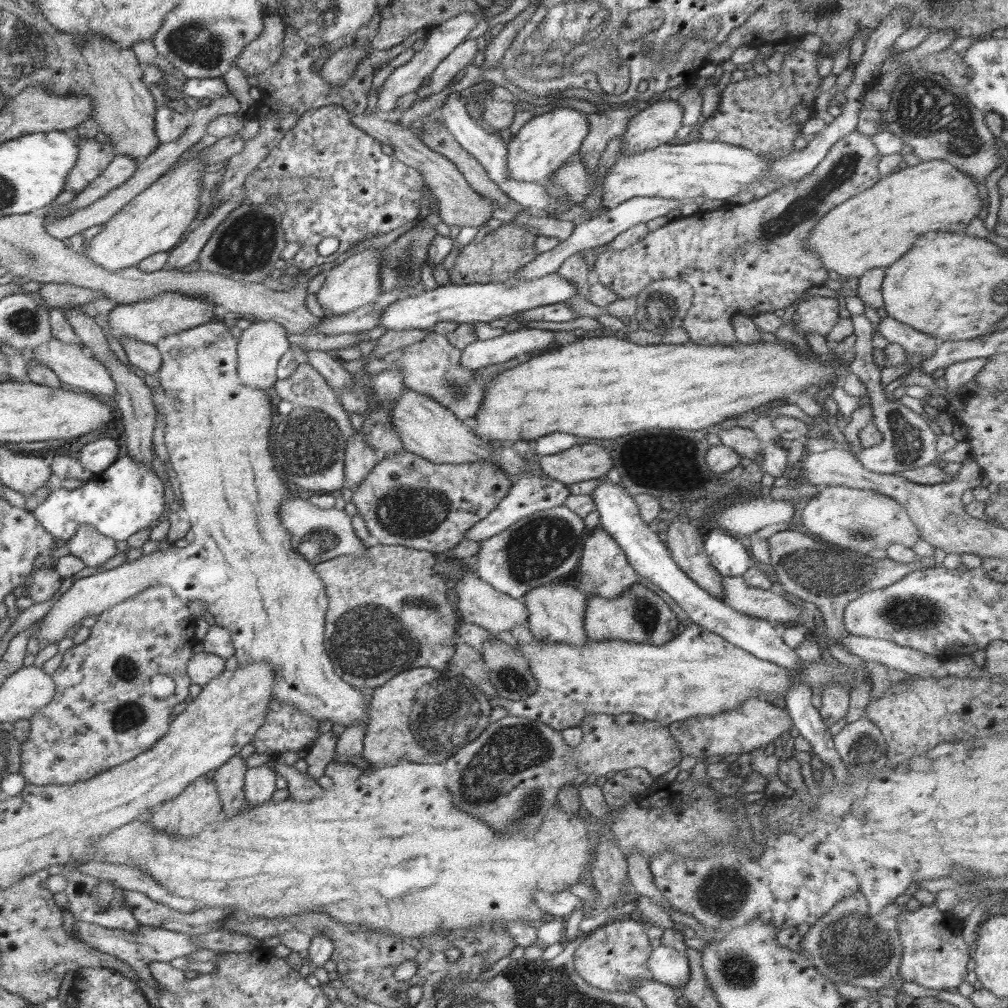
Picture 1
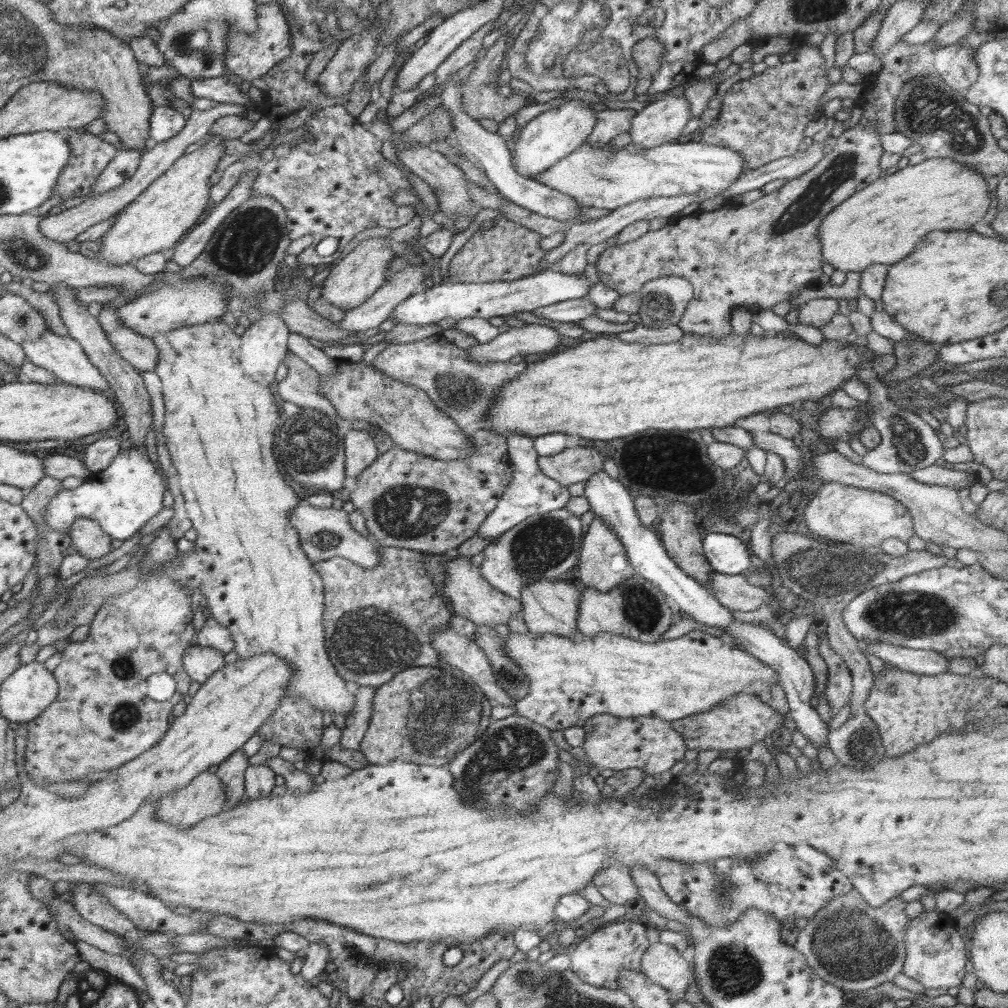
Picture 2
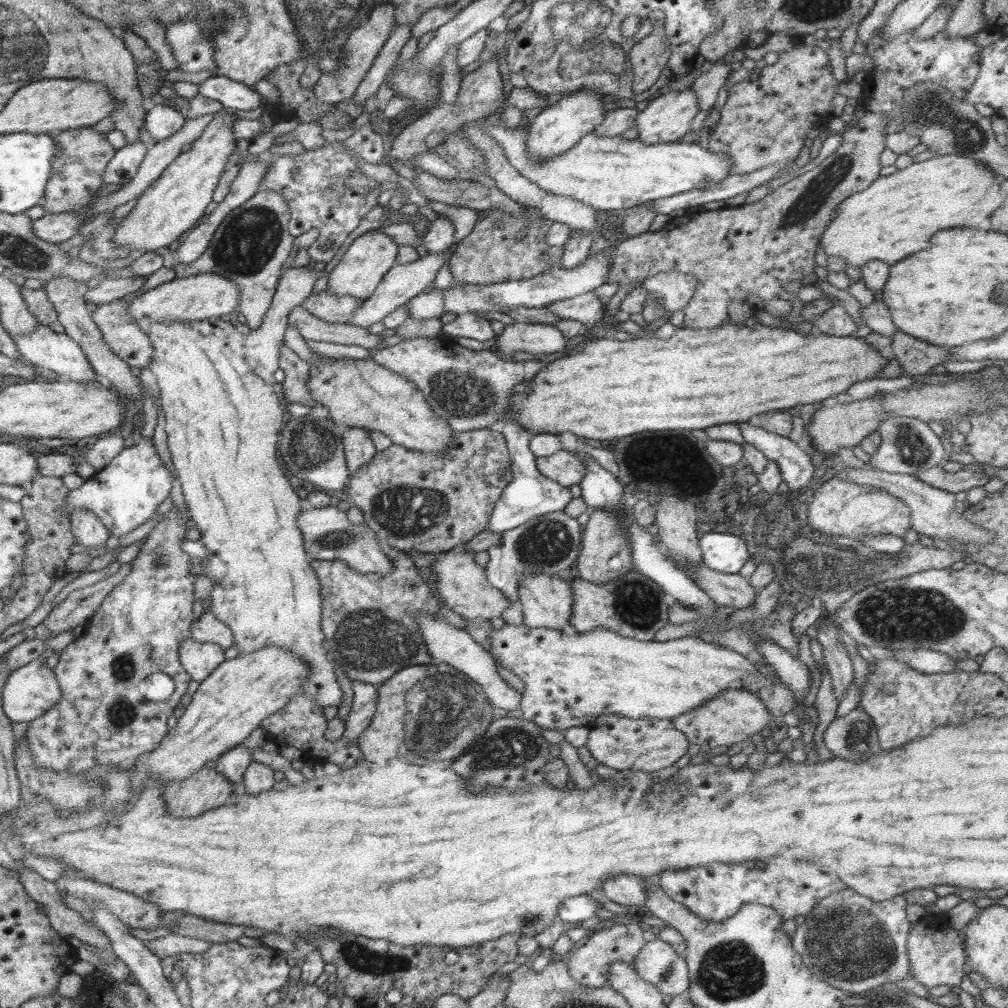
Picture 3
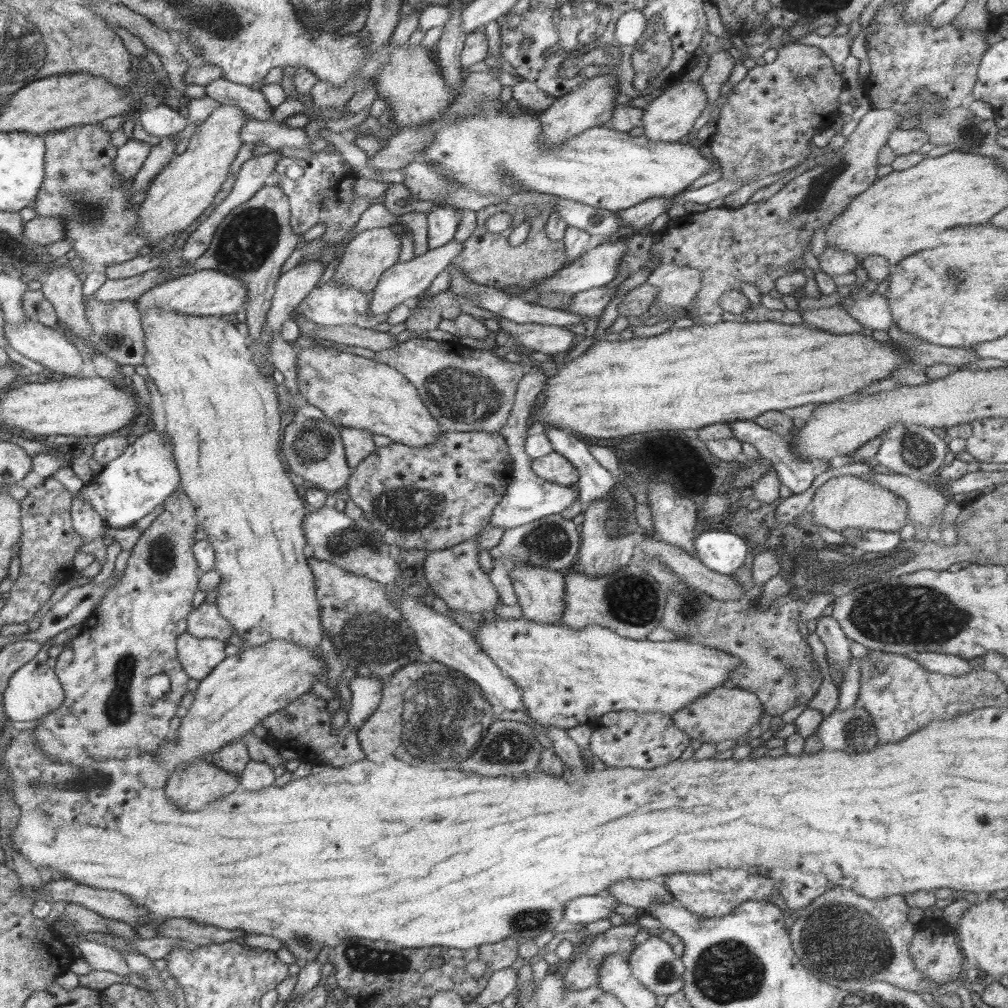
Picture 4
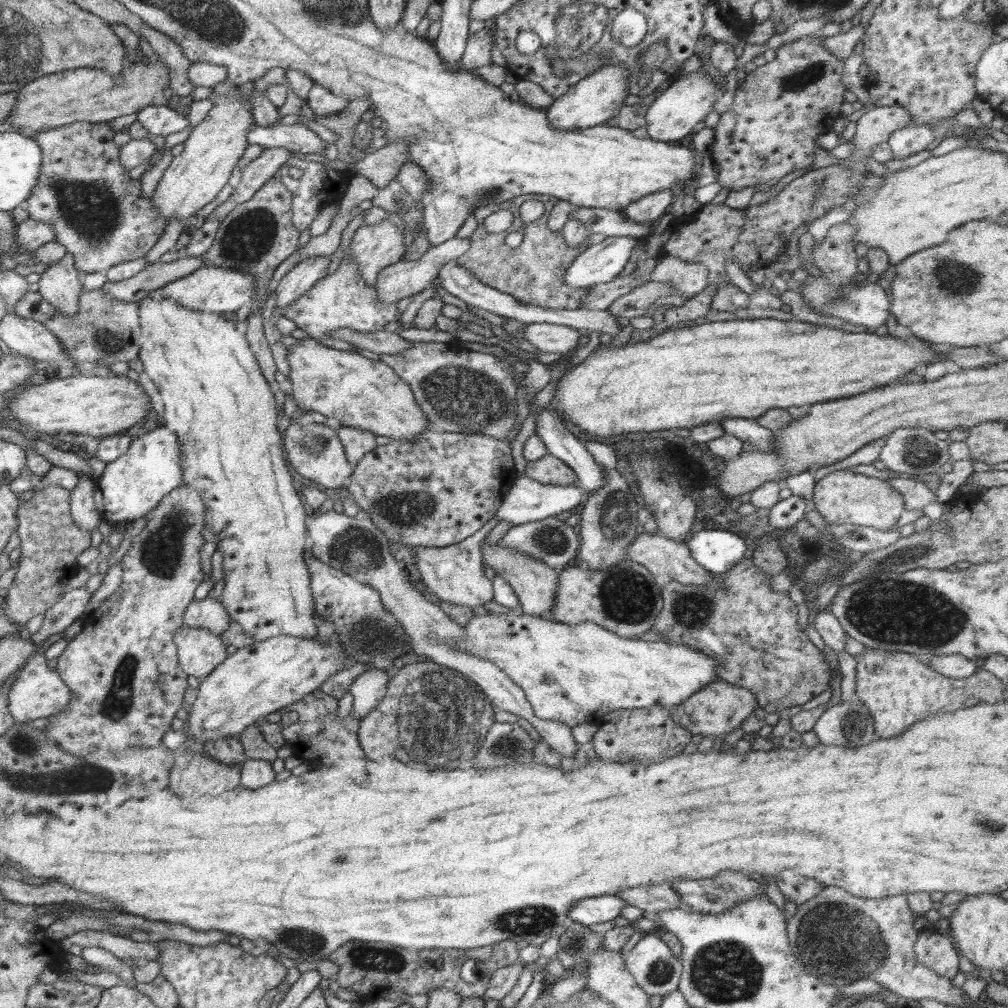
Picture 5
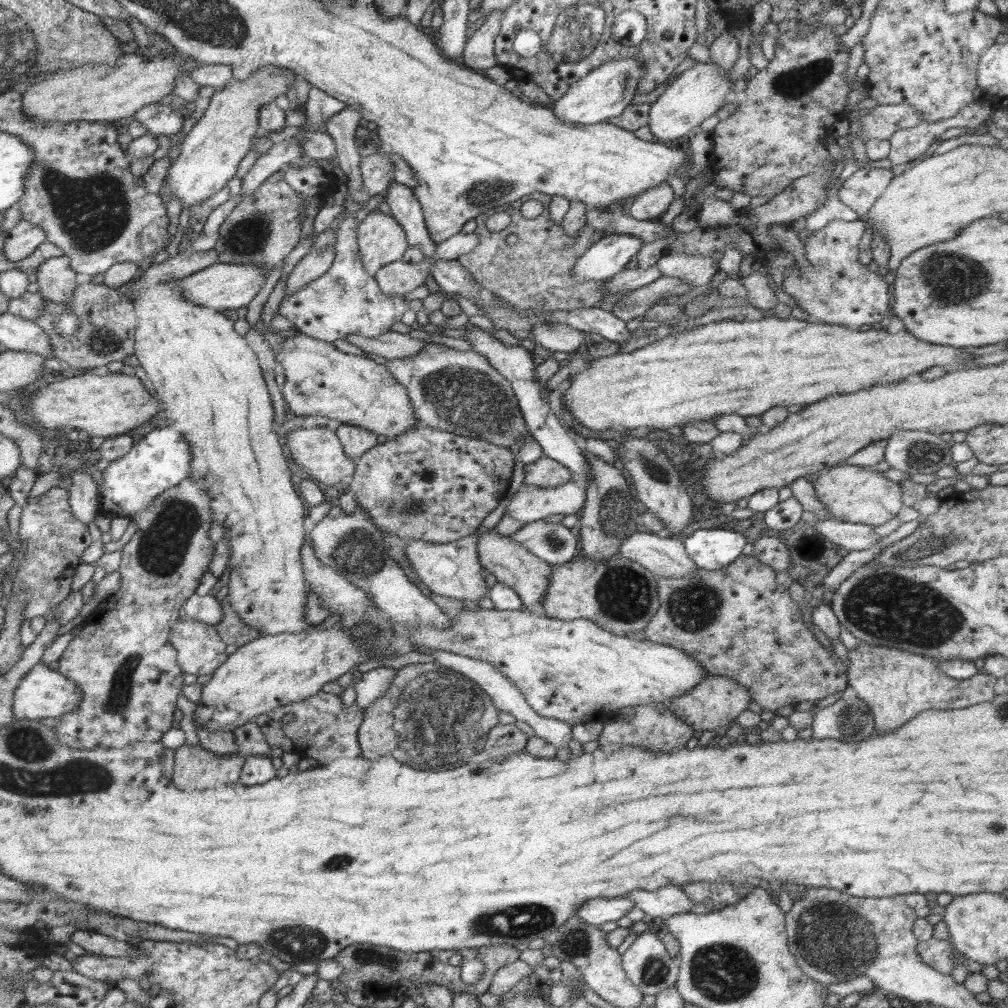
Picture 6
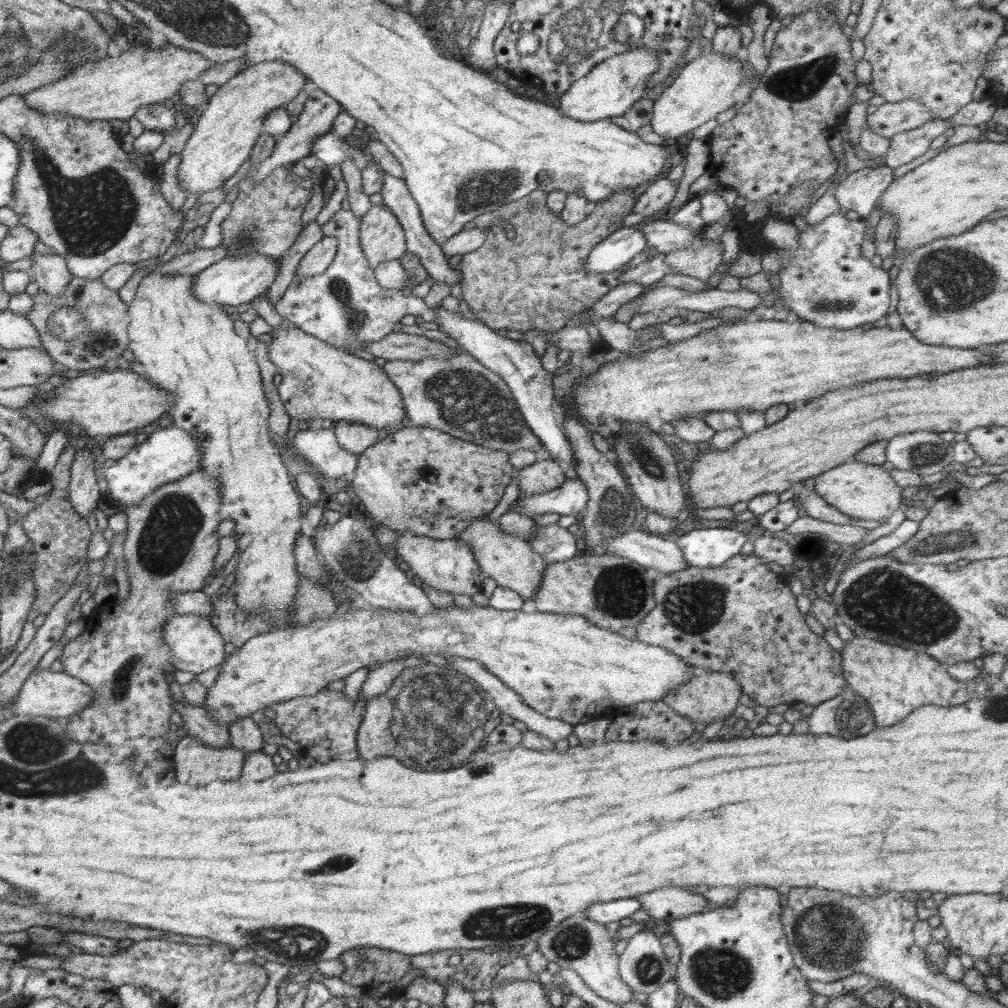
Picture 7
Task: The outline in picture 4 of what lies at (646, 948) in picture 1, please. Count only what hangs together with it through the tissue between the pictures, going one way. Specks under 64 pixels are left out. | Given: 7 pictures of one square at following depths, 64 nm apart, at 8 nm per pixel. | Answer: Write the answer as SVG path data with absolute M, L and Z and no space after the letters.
M629 921L619 926L612 925L604 933L594 935L592 941L565 965L565 986L572 990L584 990L597 985L600 964L610 954L628 962L630 954L636 953L633 939L641 929L636 921Z

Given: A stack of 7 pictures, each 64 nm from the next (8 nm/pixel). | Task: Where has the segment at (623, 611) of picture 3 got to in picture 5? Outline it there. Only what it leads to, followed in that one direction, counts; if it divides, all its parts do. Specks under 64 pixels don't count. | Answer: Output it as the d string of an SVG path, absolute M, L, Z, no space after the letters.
M626 558L607 569L571 566L559 571L551 618L569 625L594 622L614 634L637 638L652 628L663 607L662 582L645 566Z

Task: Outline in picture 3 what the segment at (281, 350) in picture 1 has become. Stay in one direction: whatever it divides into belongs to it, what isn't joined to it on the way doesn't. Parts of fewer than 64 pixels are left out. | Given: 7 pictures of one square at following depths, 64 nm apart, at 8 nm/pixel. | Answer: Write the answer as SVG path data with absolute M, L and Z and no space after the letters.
M308 266L302 268L285 267L279 279L278 287L274 293L271 305L267 308L260 326L256 330L251 330L250 334L244 338L244 357L247 365L266 384L275 383L274 373L279 369L280 346L284 346L284 336L286 334L288 315L290 311L299 304L301 305L307 296L314 290L314 284L320 277L320 266Z

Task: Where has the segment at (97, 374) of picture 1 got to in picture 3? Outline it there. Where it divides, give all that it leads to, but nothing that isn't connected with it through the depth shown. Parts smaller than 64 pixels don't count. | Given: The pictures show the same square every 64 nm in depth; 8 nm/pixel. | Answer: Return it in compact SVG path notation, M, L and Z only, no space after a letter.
M38 323L30 334L24 336L14 336L14 343L20 351L20 355L26 361L36 365L46 373L56 374L59 379L70 380L74 382L94 382L103 381L96 379L95 370L90 366L87 357L81 350L81 347L71 340L65 333L54 332L51 328Z

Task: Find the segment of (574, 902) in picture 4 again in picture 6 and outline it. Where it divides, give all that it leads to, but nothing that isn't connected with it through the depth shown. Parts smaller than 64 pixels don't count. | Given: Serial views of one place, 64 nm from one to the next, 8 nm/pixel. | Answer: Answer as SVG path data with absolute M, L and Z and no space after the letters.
M626 897L618 898L592 898L585 902L574 914L584 922L594 926L600 926L611 921L616 922L622 916L626 916L628 910L635 907L635 902Z

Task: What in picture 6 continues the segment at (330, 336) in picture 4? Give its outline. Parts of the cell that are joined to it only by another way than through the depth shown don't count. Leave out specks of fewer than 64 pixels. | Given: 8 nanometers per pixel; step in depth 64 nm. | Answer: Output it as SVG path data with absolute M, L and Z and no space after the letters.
M391 330L376 338L350 334L344 340L362 349L365 354L371 353L386 359L414 357L427 344L426 341L410 338L407 334L398 334Z

